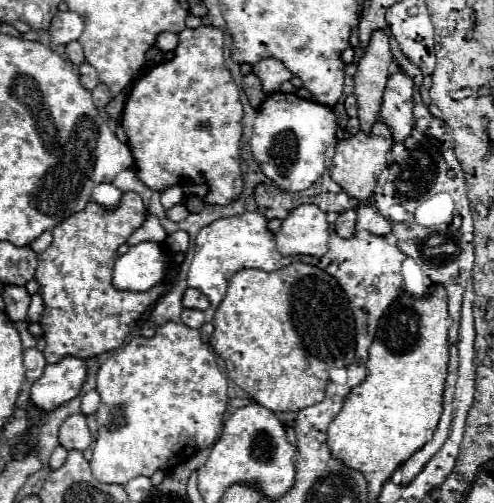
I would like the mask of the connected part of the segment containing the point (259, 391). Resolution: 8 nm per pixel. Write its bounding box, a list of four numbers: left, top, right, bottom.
[210,261,354,413]

